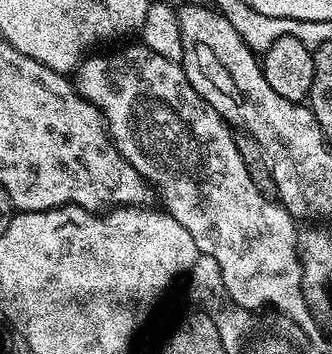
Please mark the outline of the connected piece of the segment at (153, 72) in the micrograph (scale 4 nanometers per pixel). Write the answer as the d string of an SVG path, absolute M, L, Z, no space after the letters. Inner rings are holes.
M143 44L128 46L125 50L118 51L117 54L106 55L105 58L96 57L90 56L86 58L81 63L79 70L75 71L74 85L76 89L80 91L82 97L89 98L95 106L99 107L108 124L112 140L115 142L116 147L120 149L124 158L130 160L132 167L143 175L144 178L148 179L149 183L152 183L157 189L159 187L162 188L165 202L163 205L167 213L171 214L174 220L178 220L178 224L182 224L182 228L186 228L186 232L190 232L190 236L194 236L194 244L197 251L206 256L214 256L214 260L218 260L218 268L222 268L222 280L226 284L226 292L230 292L233 302L238 306L247 307L249 305L248 294L250 296L256 294L256 286L264 279L265 272L278 272L282 268L300 268L300 260L295 249L289 248L286 256L270 257L270 248L275 247L278 240L286 240L289 244L297 241L297 223L292 215L280 205L279 201L264 195L254 186L254 182L250 178L250 172L247 171L246 164L243 163L242 156L239 155L238 148L235 147L233 127L224 121L222 115L214 112L214 108L210 104L206 104L206 100L202 100L202 96L198 96L198 92L194 92L190 80L186 80L186 72L183 65L180 62L171 62L165 56L160 56Z

